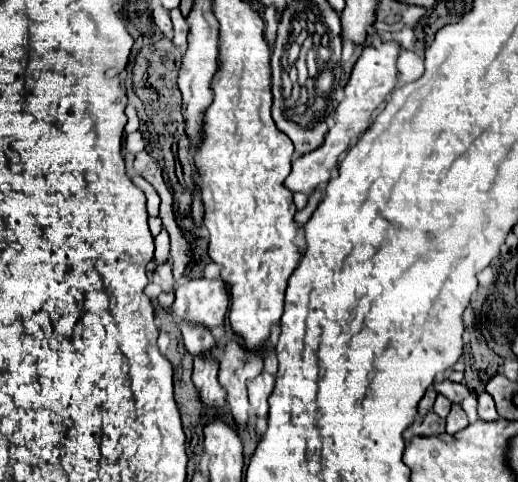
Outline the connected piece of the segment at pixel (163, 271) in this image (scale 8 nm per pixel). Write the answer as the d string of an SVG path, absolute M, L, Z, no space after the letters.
M167 259L163 265L159 265L155 271L153 271L153 281L163 285L163 291L171 291L173 289L173 273L171 273L171 261Z

